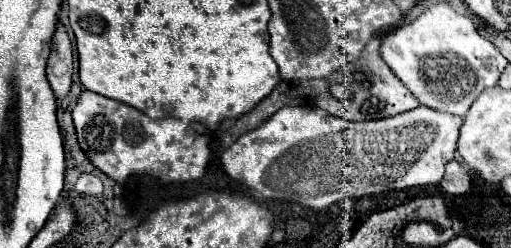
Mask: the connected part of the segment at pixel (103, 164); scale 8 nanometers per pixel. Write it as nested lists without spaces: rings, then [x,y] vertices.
[[[81,91],[71,115],[77,131],[77,141],[85,151],[87,159],[115,183],[123,183],[131,175],[145,175],[163,182],[173,180],[177,183],[193,181],[203,175],[203,169],[209,159],[209,129],[201,123],[185,123],[179,119],[149,119],[147,115],[125,103],[89,91]]]

